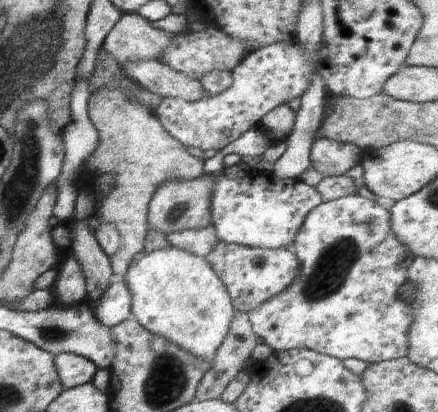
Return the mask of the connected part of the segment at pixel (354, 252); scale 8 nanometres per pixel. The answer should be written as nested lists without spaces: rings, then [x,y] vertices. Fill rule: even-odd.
[[[357,193],[336,200],[322,201],[317,207],[314,207],[311,212],[307,213],[305,219],[302,221],[301,227],[297,230],[291,245],[295,257],[300,261],[300,272],[298,273],[298,276],[295,277],[295,279],[291,281],[281,293],[278,293],[276,296],[265,301],[265,303],[246,312],[253,331],[258,339],[261,339],[261,343],[268,345],[274,352],[307,348],[314,352],[333,356],[340,360],[355,357],[355,359],[367,361],[367,363],[370,364],[385,360],[405,358],[408,354],[409,328],[414,320],[414,307],[413,304],[411,304],[413,303],[413,298],[409,298],[406,301],[400,301],[398,299],[397,290],[400,286],[400,282],[405,280],[404,276],[408,273],[414,255],[406,245],[397,241],[391,227],[390,219],[391,216],[389,210],[386,210],[378,203],[375,203],[375,200],[365,199],[365,197]]]

